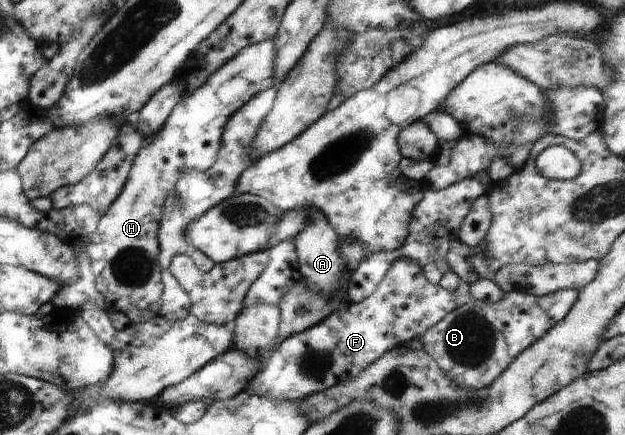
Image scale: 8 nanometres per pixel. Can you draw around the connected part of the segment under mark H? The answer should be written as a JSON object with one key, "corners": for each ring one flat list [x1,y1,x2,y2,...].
{"corners":[[275,36,243,48,199,89,183,96,163,127,155,133,156,138,145,144,135,157,121,195,114,201,115,205,110,205,111,209,105,209,107,213,103,213,99,233,85,245,97,291,107,301,109,311,127,315,131,323,149,321,159,315,164,288,158,262,158,229,164,212,163,201,187,170,207,172,215,165,230,117,259,92,274,87,277,53]]}

